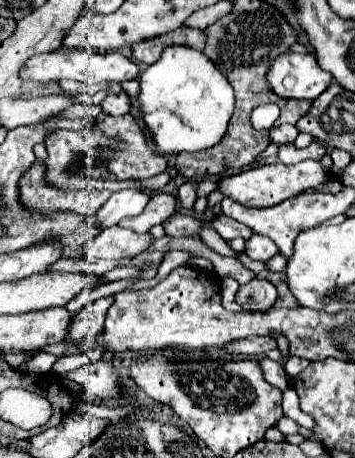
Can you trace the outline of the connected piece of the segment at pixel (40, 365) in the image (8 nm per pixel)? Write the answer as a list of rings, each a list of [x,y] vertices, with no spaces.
[[[40,352],[34,356],[34,360],[30,364],[26,364],[26,368],[20,368],[22,372],[38,372],[38,374],[44,374],[44,372],[50,372],[50,368],[54,366],[56,362],[56,356],[48,354],[48,352]]]

